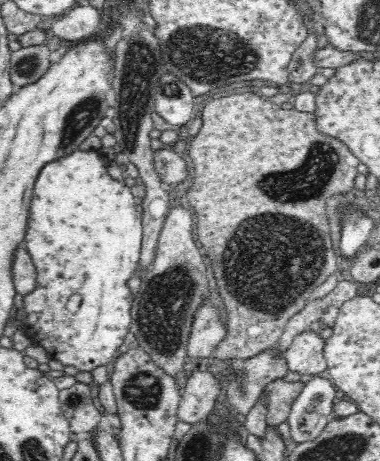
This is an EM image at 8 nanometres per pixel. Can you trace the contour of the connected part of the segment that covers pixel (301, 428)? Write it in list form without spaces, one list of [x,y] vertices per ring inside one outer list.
[[[315,375],[294,401],[287,423],[297,444],[316,438],[334,419],[336,388],[327,375]]]

